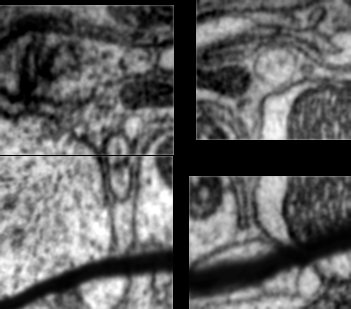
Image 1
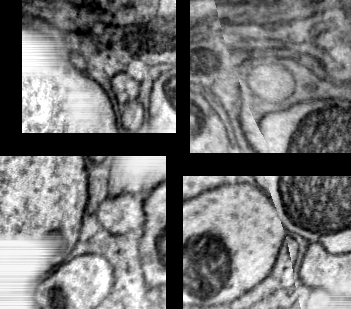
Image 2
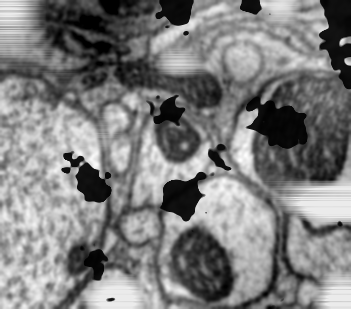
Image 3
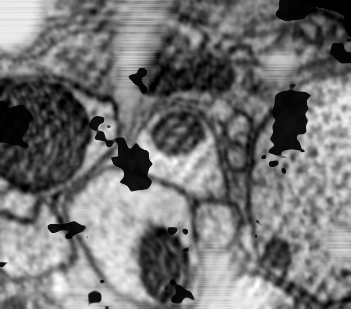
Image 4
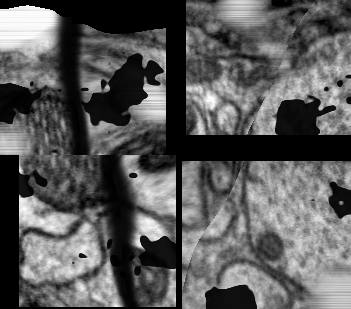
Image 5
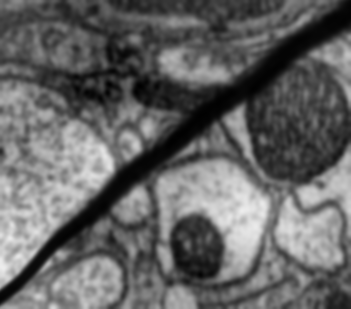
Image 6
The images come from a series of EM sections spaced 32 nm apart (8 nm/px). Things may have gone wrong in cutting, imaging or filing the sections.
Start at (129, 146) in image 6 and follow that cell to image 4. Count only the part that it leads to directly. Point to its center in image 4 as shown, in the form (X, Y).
(238, 131)

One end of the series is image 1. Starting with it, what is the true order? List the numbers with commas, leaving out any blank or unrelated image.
1, 2, 3, 4, 5, 6

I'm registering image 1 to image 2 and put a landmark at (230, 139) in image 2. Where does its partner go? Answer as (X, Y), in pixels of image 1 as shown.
(242, 218)

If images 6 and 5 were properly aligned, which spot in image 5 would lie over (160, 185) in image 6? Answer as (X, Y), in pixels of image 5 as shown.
(153, 224)

